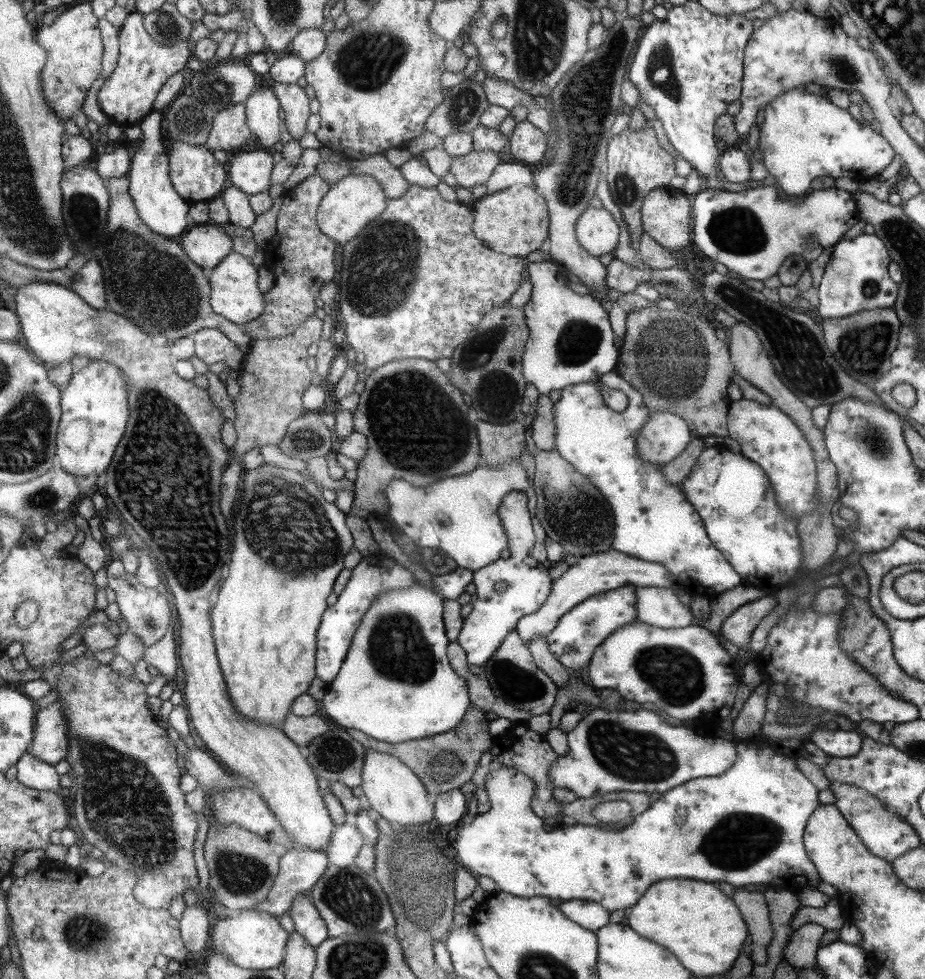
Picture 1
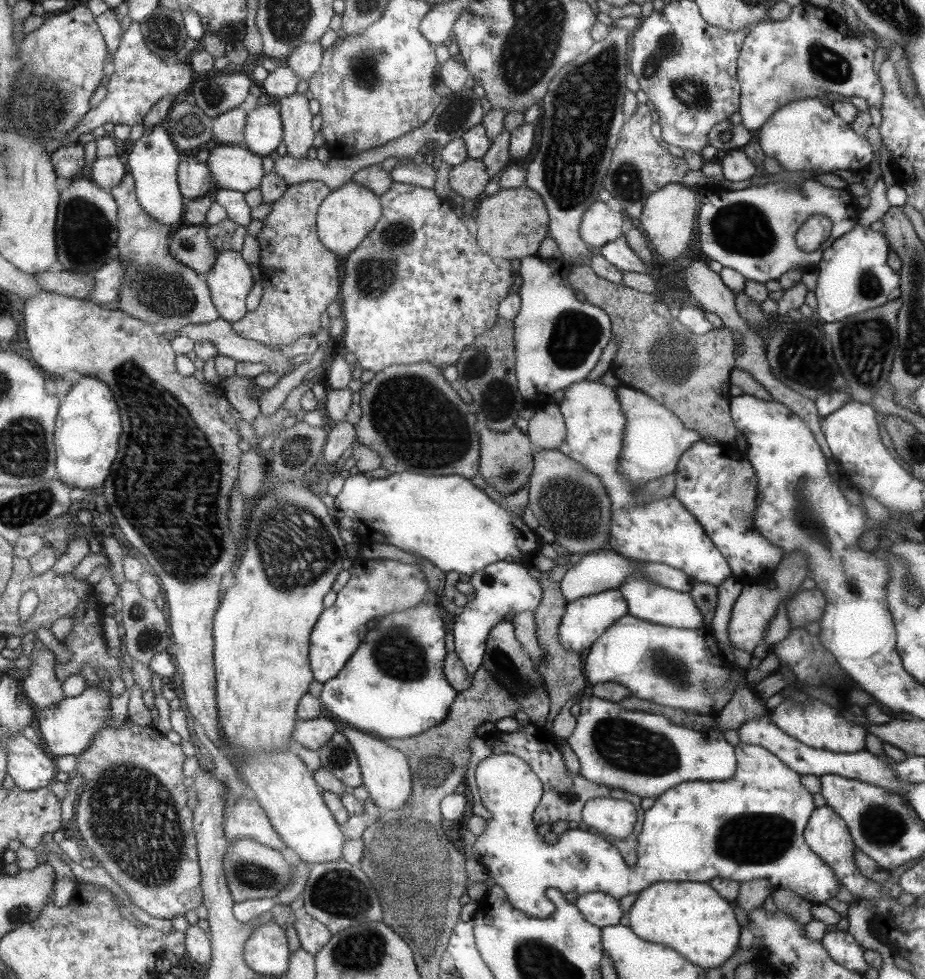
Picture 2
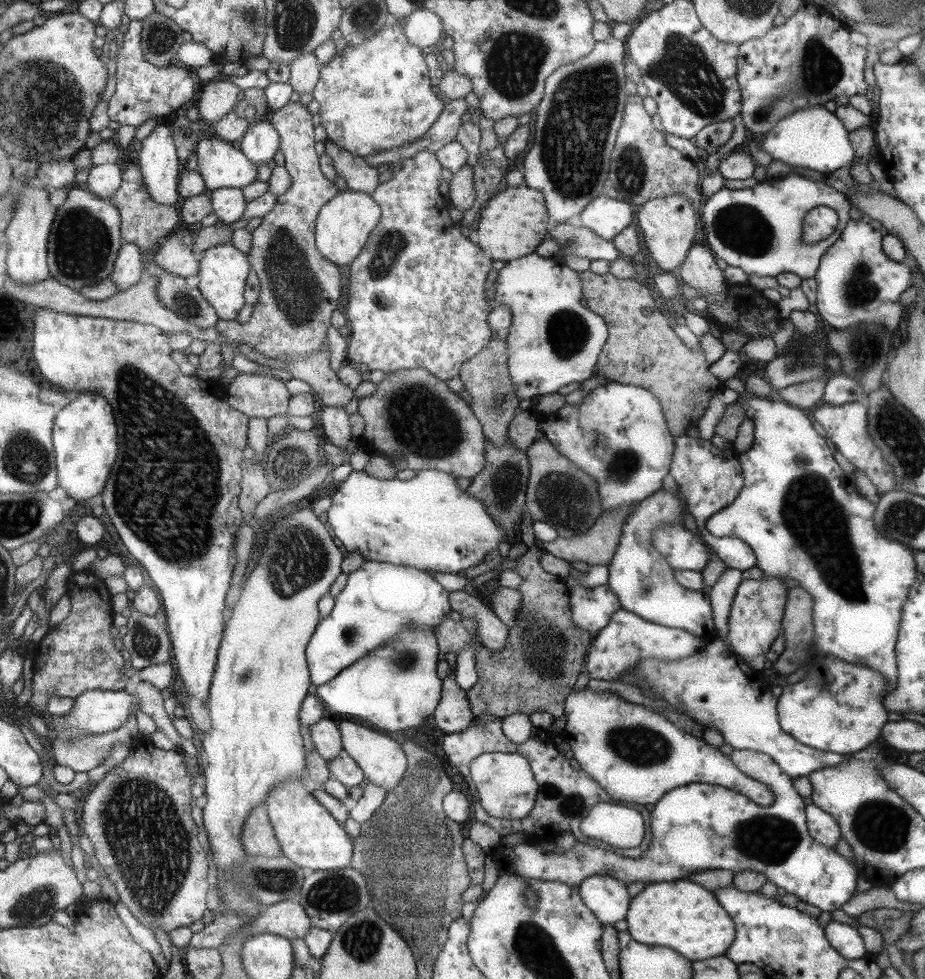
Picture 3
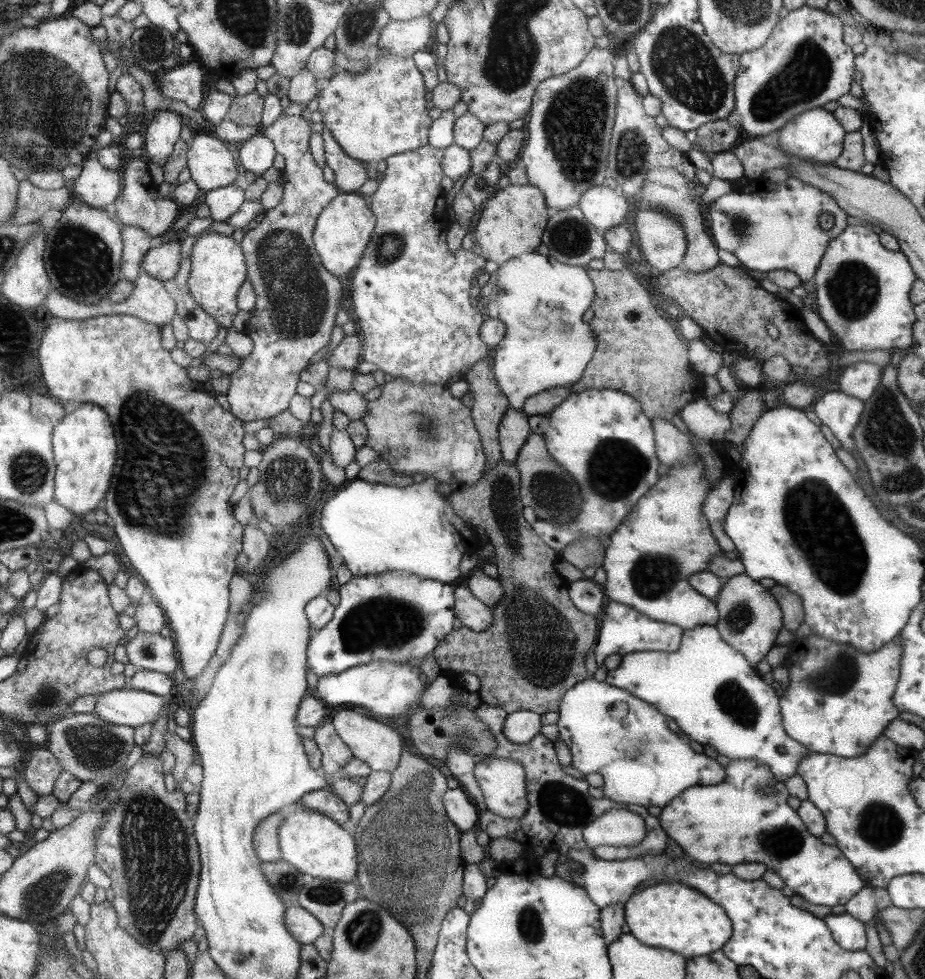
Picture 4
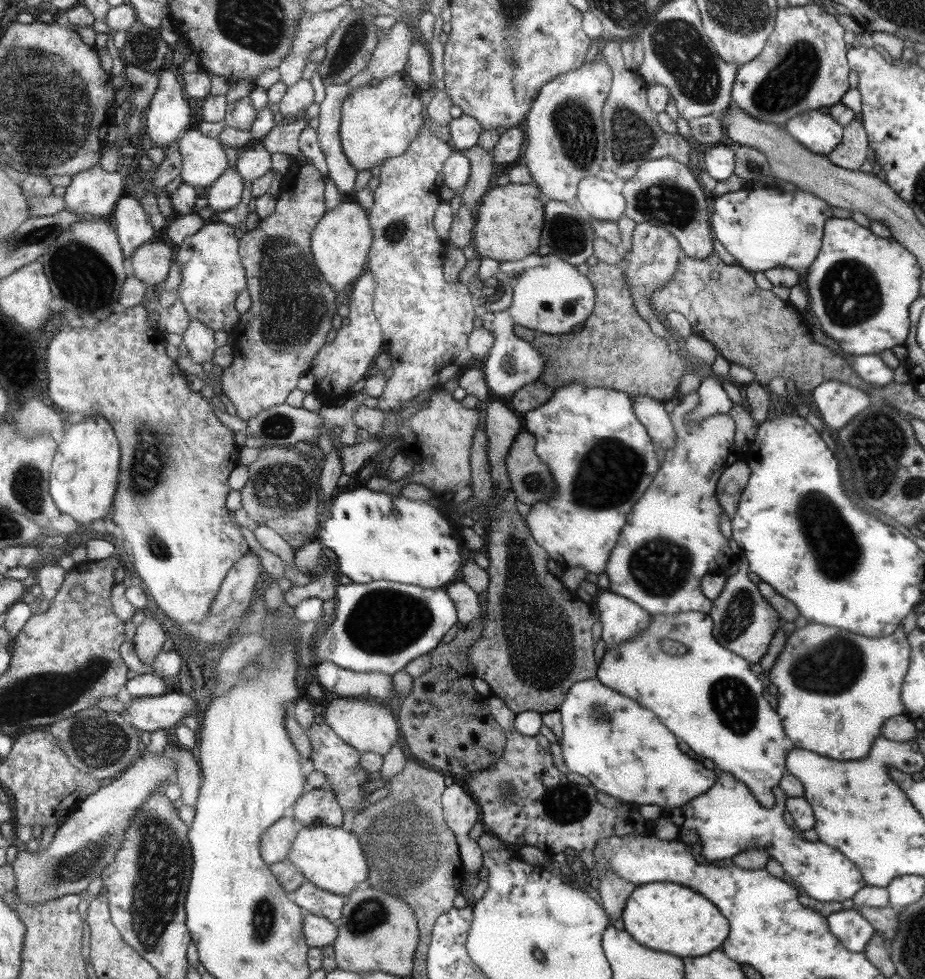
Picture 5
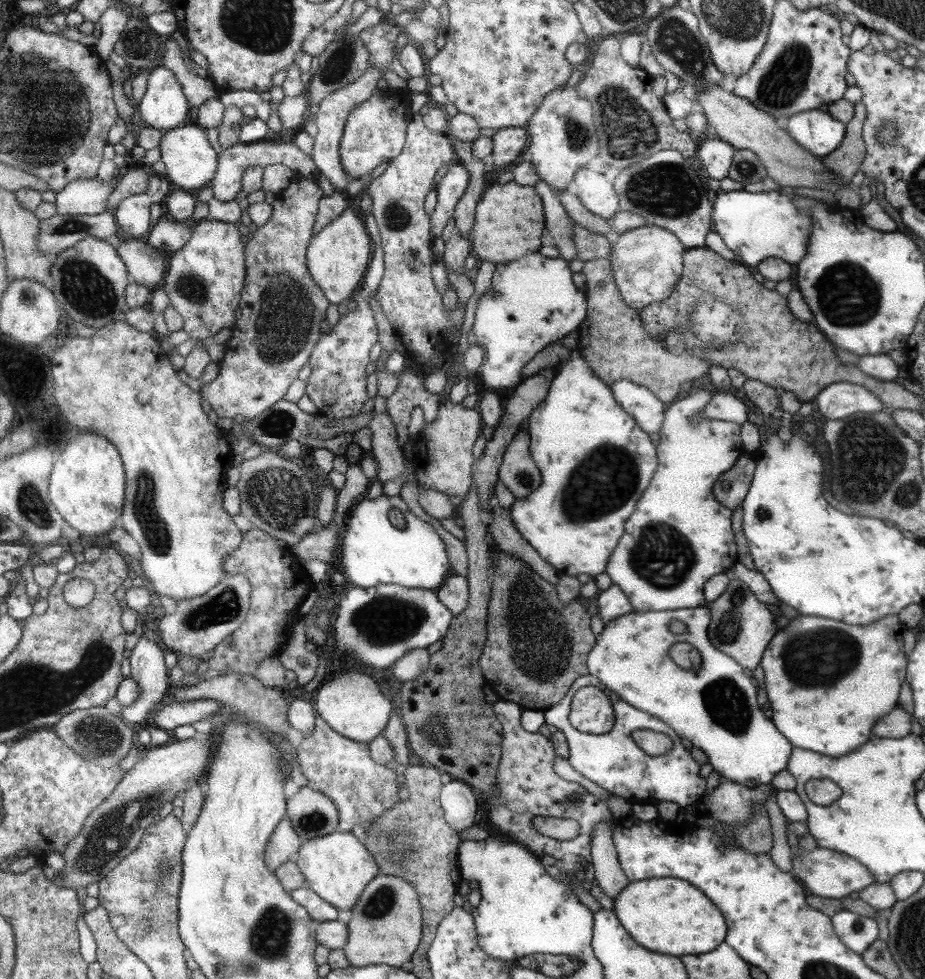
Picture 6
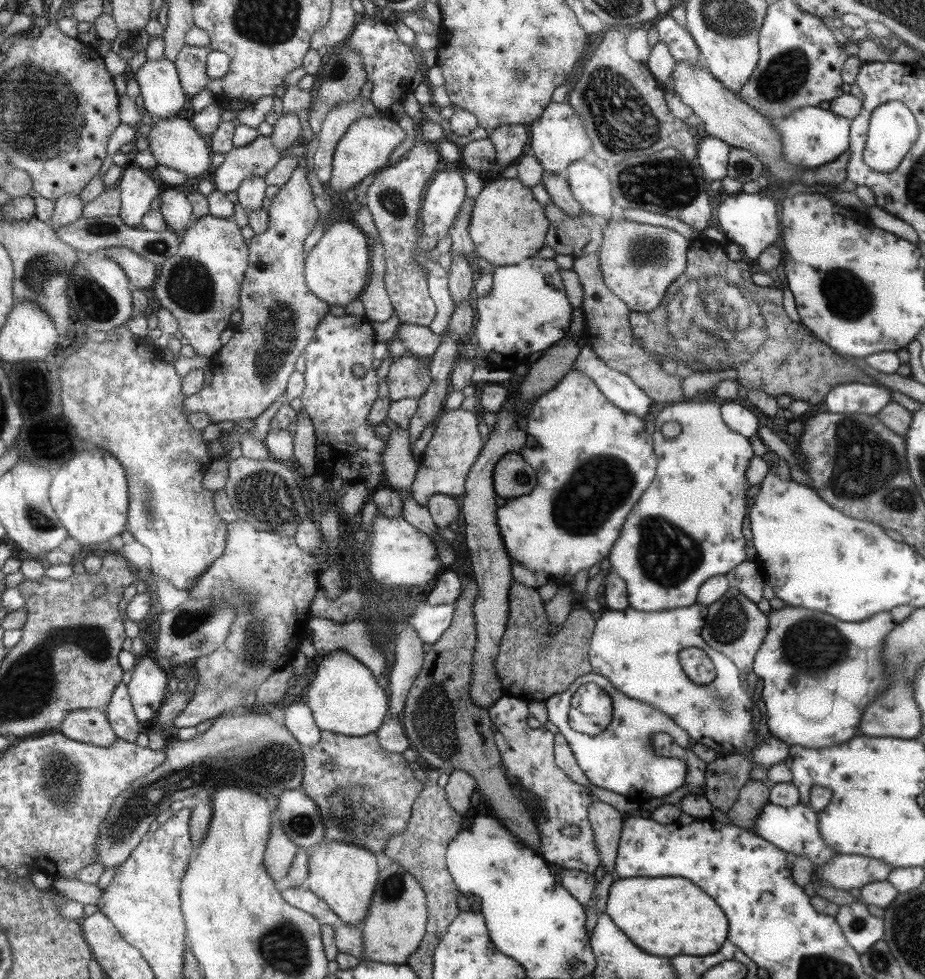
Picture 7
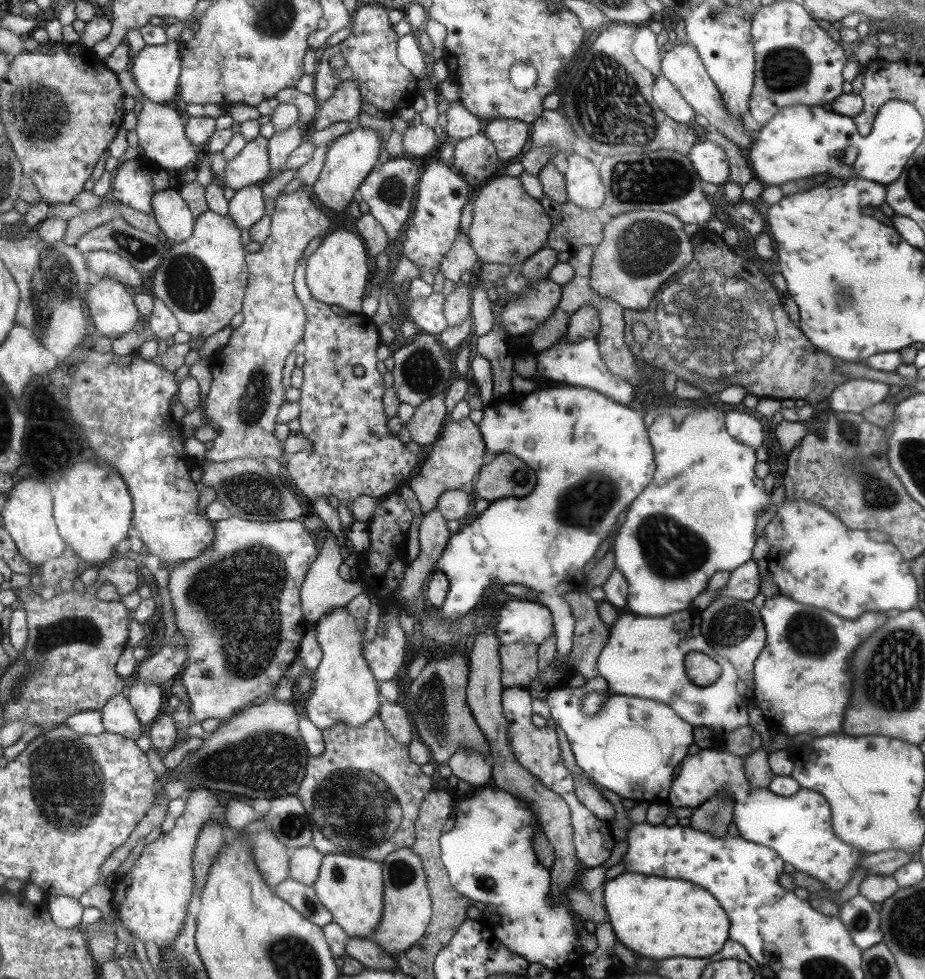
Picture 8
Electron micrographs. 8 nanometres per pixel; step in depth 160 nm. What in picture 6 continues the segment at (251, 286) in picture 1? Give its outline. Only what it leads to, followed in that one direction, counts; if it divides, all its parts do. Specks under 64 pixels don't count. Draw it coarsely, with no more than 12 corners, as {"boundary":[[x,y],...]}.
{"boundary":[[195,222],[160,287],[202,342],[233,326],[246,256],[234,223]]}

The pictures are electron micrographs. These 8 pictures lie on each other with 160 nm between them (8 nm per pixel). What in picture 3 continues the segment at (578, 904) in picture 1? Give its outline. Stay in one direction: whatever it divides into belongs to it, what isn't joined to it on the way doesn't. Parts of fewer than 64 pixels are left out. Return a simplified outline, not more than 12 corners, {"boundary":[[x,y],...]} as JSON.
{"boundary":[[593,873],[576,889],[599,922],[626,918],[627,884]]}

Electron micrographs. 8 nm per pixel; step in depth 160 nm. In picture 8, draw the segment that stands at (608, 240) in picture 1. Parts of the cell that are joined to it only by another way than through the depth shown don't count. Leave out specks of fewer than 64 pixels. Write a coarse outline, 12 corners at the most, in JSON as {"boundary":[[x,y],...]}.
{"boundary":[[566,155],[567,202],[595,211],[606,190],[585,156]]}

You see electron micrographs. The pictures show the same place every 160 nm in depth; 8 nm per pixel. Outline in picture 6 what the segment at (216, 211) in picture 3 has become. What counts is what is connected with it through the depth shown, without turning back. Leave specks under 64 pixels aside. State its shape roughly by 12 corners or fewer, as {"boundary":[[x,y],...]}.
{"boundary":[[273,137],[235,143],[219,153],[209,186],[231,202],[248,166],[290,168],[318,178],[311,157]]}

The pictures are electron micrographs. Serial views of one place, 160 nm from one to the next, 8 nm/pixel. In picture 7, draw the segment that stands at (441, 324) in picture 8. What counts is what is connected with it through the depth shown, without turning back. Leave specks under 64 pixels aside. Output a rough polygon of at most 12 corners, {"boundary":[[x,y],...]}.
{"boundary":[[419,140],[384,167],[362,203],[384,248],[384,287],[399,322],[436,313],[411,266],[423,188],[437,149]]}

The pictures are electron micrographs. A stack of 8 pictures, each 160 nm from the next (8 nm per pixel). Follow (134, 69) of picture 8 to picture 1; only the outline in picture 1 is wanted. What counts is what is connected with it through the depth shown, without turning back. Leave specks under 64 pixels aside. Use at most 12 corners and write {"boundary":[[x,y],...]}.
{"boundary":[[163,114],[141,123],[130,194],[157,234],[182,236],[189,202],[175,190]]}

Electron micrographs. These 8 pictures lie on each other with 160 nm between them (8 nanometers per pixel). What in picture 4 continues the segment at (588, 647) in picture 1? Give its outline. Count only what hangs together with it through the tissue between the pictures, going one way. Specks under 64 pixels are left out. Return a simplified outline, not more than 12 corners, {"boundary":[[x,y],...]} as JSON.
{"boundary":[[585,578],[569,584],[579,611],[600,616],[607,601],[603,587]]}

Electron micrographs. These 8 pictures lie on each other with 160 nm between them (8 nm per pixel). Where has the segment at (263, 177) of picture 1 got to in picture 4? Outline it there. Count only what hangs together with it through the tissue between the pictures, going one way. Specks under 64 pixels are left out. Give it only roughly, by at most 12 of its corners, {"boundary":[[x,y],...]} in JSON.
{"boundary":[[196,130],[190,179],[205,192],[237,176],[225,144]]}

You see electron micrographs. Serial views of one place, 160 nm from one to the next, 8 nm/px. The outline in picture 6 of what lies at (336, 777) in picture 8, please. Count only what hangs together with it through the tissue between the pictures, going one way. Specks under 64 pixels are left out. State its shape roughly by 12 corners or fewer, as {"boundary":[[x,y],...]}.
{"boundary":[[318,716],[295,749],[338,830],[398,804],[395,772]]}

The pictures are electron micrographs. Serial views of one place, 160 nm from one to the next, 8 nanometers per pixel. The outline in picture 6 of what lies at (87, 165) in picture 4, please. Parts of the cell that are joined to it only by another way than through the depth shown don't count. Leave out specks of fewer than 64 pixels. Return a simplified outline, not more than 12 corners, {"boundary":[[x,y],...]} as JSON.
{"boundary":[[115,181],[70,182],[56,194],[58,214],[107,210]]}

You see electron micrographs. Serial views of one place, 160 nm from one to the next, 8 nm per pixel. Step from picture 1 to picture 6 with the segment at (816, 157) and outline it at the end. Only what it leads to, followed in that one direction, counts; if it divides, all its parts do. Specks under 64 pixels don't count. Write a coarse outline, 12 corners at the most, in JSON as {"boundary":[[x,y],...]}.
{"boundary":[[818,109],[792,114],[785,131],[823,158],[845,126]]}

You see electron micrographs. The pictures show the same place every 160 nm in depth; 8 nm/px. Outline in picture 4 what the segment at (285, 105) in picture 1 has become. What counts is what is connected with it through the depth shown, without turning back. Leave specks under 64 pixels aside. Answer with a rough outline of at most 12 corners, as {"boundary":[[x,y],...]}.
{"boundary":[[302,116],[259,131],[279,205],[240,242],[253,350],[228,375],[243,422],[287,408],[328,344],[341,282],[311,241],[339,194]]}

